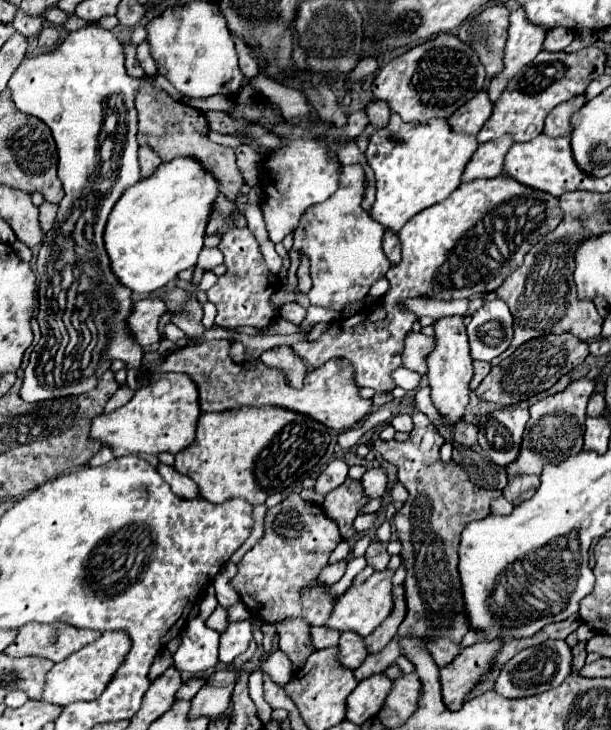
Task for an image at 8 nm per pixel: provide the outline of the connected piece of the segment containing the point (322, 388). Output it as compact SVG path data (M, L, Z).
M228 340L188 344L168 354L152 374L164 374L164 372L188 374L198 388L198 404L202 412L238 410L242 406L252 406L252 408L278 406L298 414L306 414L330 430L348 430L358 420L370 414L372 400L364 400L358 396L358 386L354 384L354 380L350 380L350 364L346 364L346 360L328 360L322 368L308 372L304 386L300 390L294 390L286 384L282 372L266 368L266 364L262 364L260 360L256 364L242 364L242 366L232 364L228 348L230 348Z

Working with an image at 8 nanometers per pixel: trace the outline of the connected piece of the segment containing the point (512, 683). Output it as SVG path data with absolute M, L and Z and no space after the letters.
M546 640L538 648L526 648L518 652L506 668L498 674L496 692L504 698L522 698L546 692L560 686L572 674L572 648L564 640Z

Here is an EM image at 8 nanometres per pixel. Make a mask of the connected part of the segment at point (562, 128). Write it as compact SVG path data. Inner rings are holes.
M576 96L574 100L568 100L566 104L560 104L558 108L554 108L554 112L550 112L550 116L546 118L544 124L544 134L550 138L560 138L566 136L570 132L570 116L580 110L584 106L584 96Z

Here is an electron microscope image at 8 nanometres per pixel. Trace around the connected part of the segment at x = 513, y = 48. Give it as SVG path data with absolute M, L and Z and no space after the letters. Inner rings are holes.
M518 8L510 14L508 26L508 40L504 46L504 68L496 76L488 80L488 98L496 102L498 96L504 92L506 84L526 66L538 52L542 52L542 42L546 32L542 28L534 28L534 24L526 24L524 10Z

